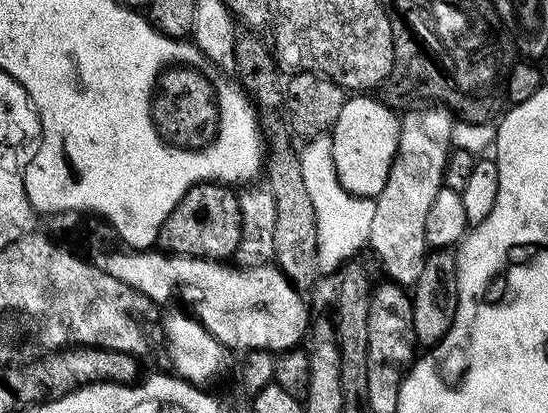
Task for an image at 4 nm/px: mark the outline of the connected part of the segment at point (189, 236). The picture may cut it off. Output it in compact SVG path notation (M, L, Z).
M197 183L190 187L176 205L174 212L166 218L164 239L170 242L169 250L179 255L189 255L195 259L217 259L230 261L234 254L239 254L242 247L242 214L238 204L238 195L229 186L217 183Z

